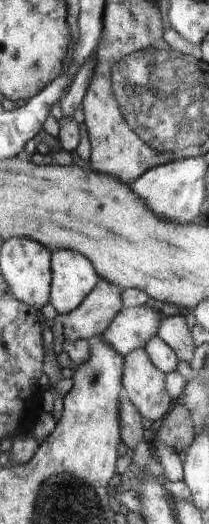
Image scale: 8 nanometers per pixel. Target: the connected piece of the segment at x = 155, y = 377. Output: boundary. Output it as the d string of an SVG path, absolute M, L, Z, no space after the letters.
M144 348L135 349L126 357L122 382L128 399L144 419L154 422L170 411L165 373L151 361Z

